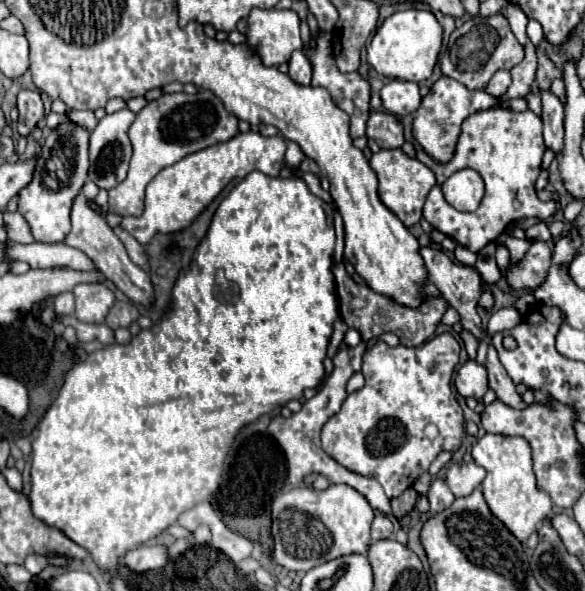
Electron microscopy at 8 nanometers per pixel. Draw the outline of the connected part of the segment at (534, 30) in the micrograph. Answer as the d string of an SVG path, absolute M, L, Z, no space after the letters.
M528 20L528 26L526 26L526 34L528 38L532 40L534 46L540 46L540 42L544 40L544 32L542 32L542 26L536 22L536 20Z

